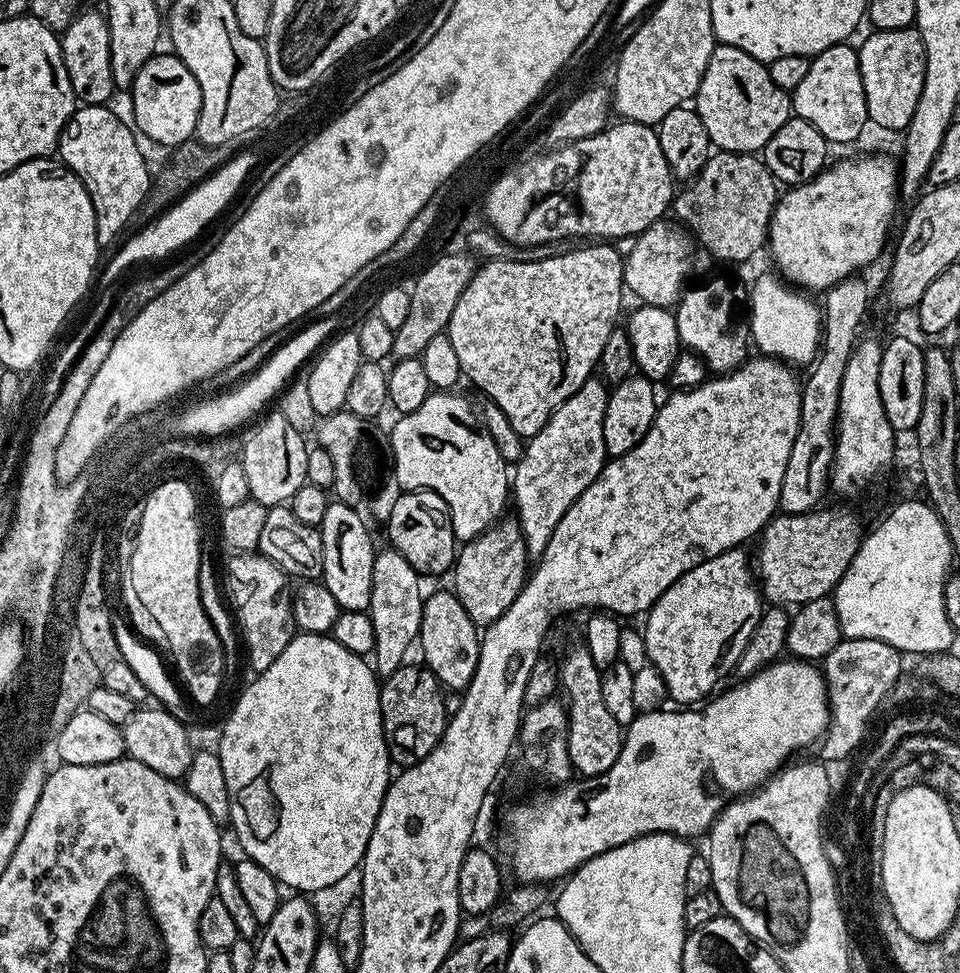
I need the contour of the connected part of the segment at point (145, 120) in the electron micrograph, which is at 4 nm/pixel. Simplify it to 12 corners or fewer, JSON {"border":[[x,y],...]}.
{"border":[[175,54],[150,57],[130,89],[154,143],[195,137],[202,90]]}

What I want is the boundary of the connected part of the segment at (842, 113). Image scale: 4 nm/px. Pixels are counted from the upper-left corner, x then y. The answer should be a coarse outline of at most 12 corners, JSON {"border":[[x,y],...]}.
{"border":[[848,42],[811,57],[793,113],[832,146],[869,123],[860,53]]}

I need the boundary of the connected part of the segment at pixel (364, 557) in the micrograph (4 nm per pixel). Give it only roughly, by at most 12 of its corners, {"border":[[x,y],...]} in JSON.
{"border":[[355,507],[320,523],[323,584],[343,611],[371,600],[377,549]]}

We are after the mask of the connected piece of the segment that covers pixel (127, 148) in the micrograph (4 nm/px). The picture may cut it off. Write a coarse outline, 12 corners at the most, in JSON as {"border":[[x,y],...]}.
{"border":[[77,107],[59,159],[90,194],[96,242],[141,211],[150,171],[137,133]]}

